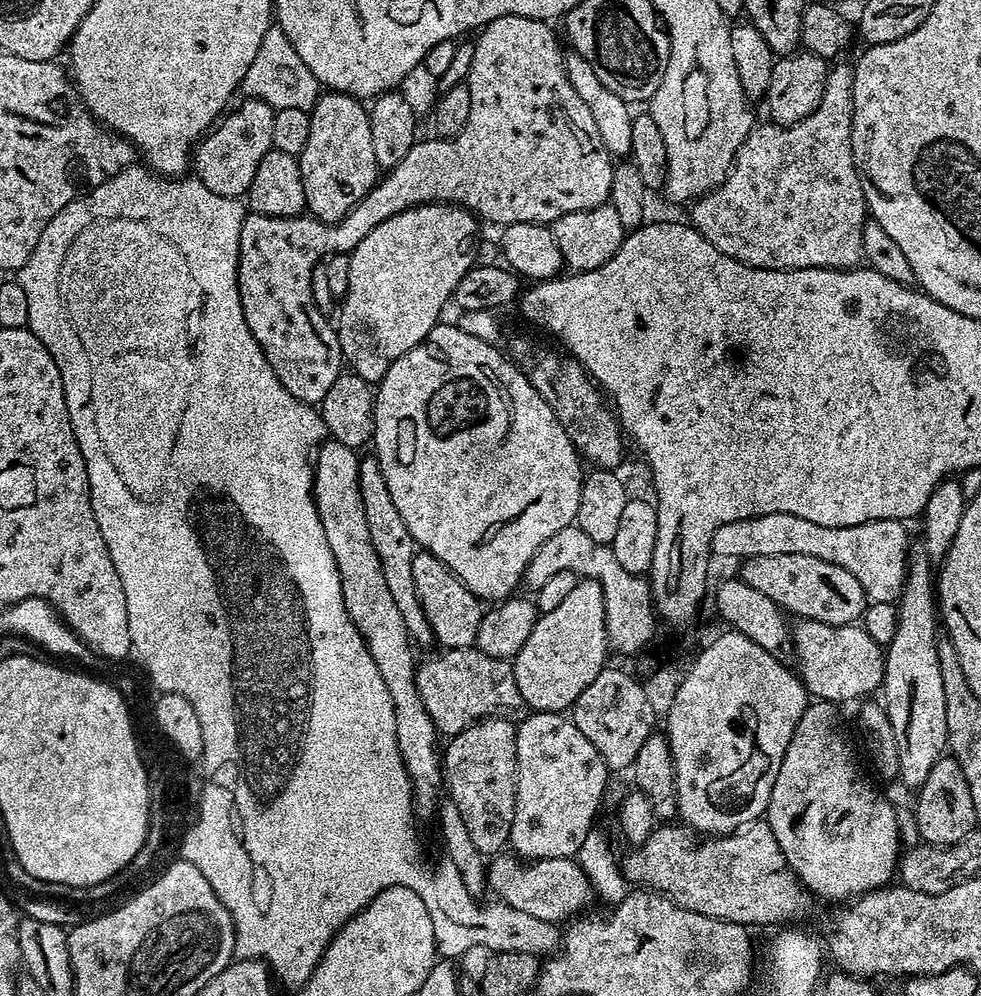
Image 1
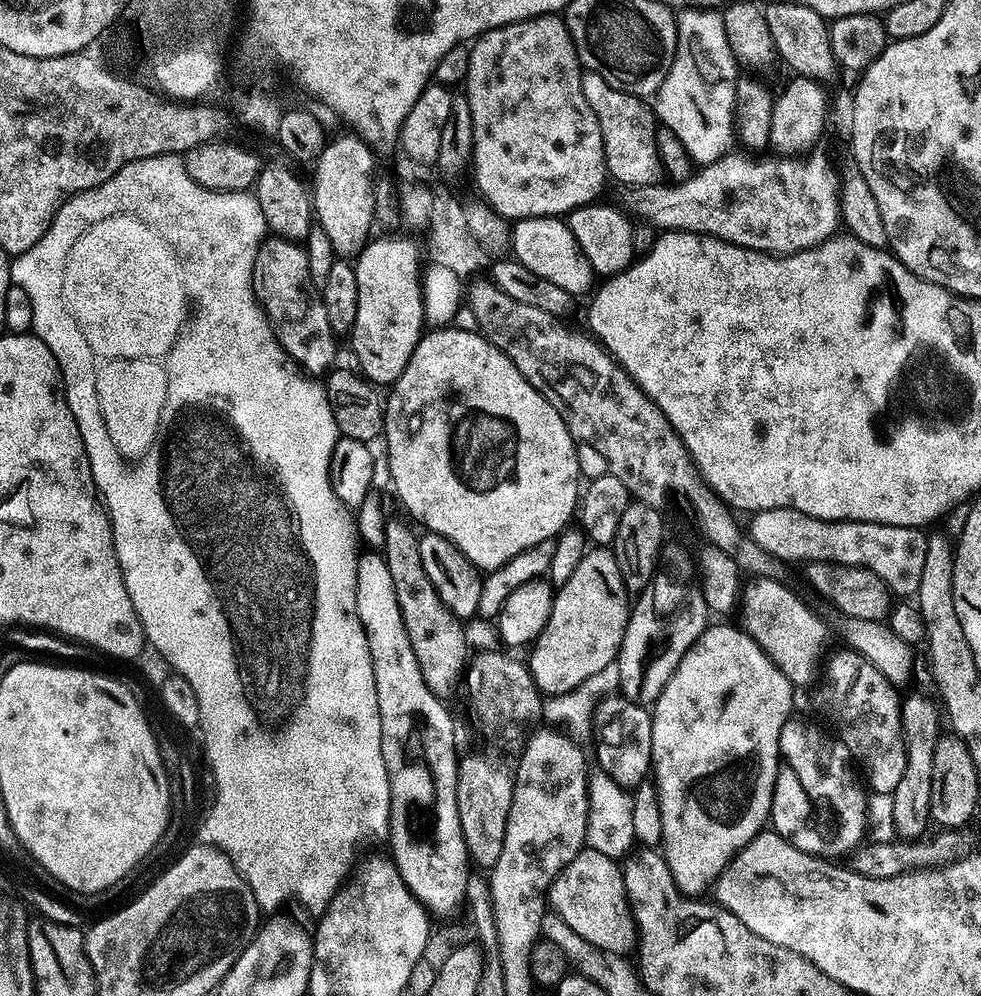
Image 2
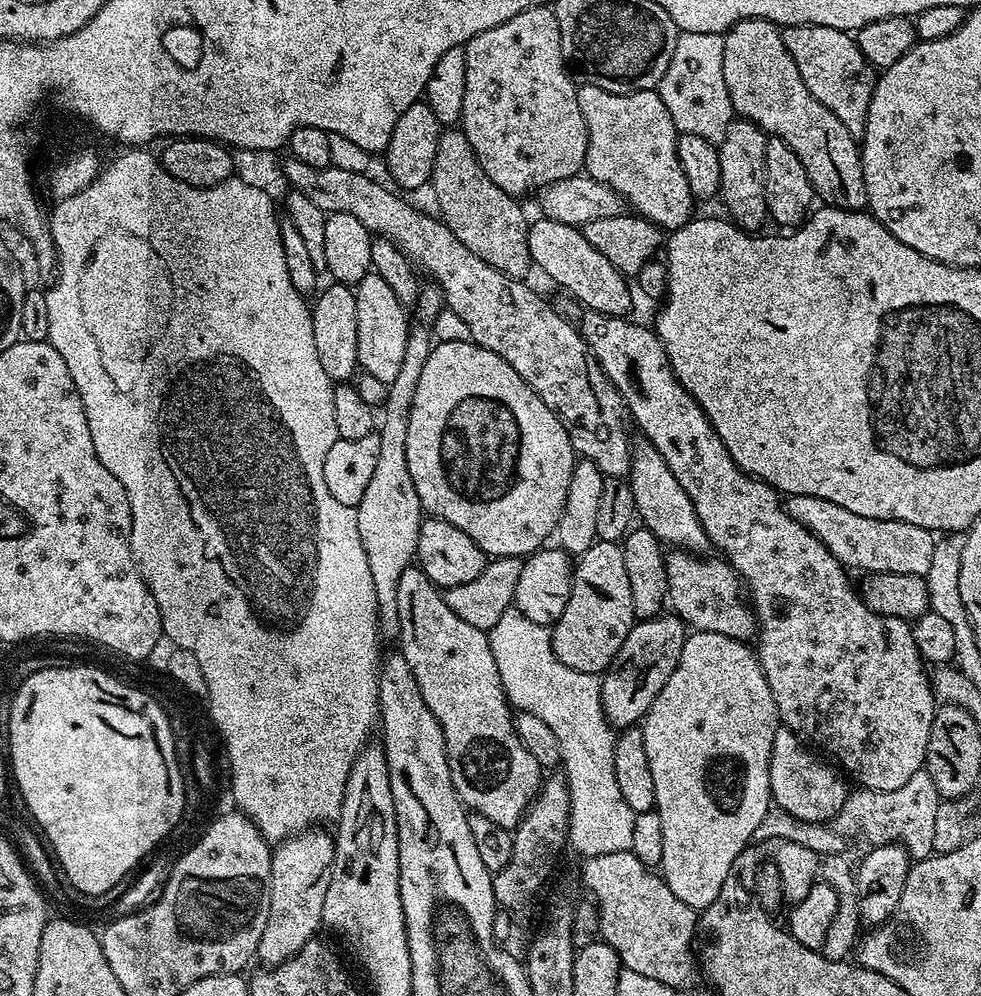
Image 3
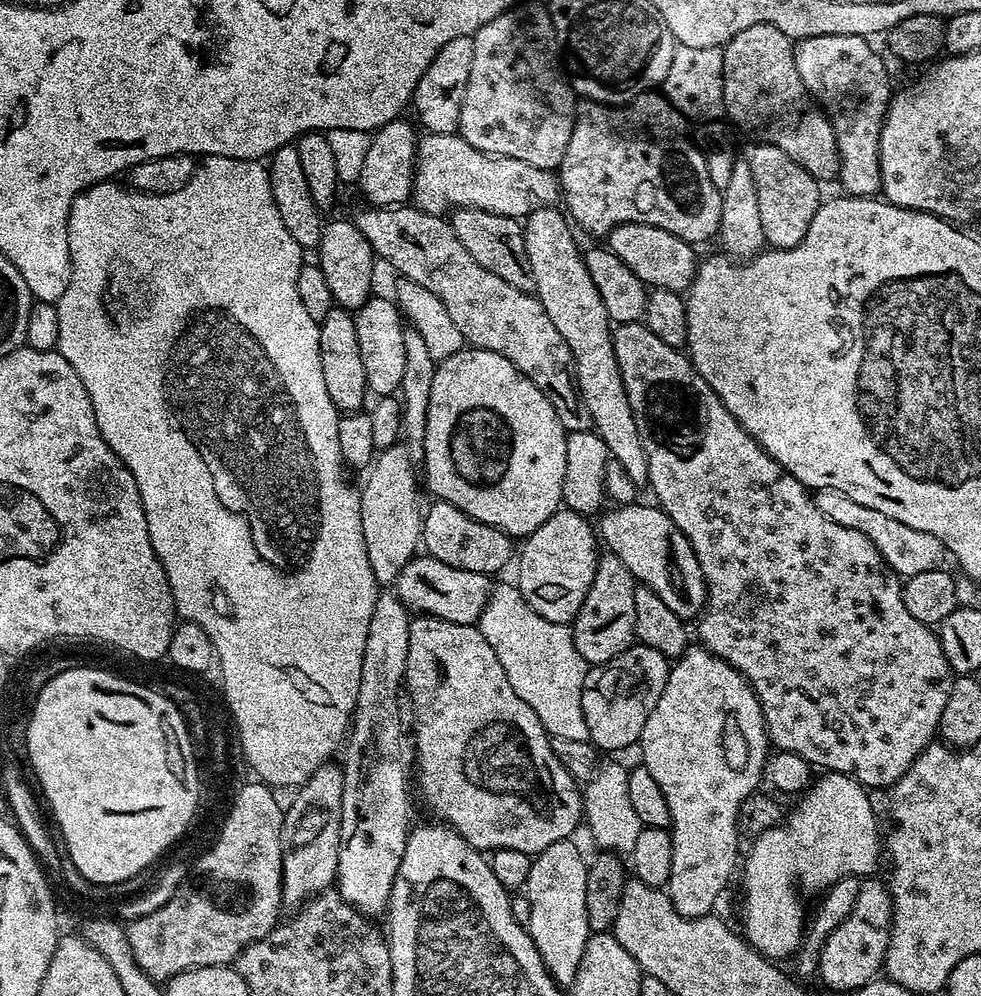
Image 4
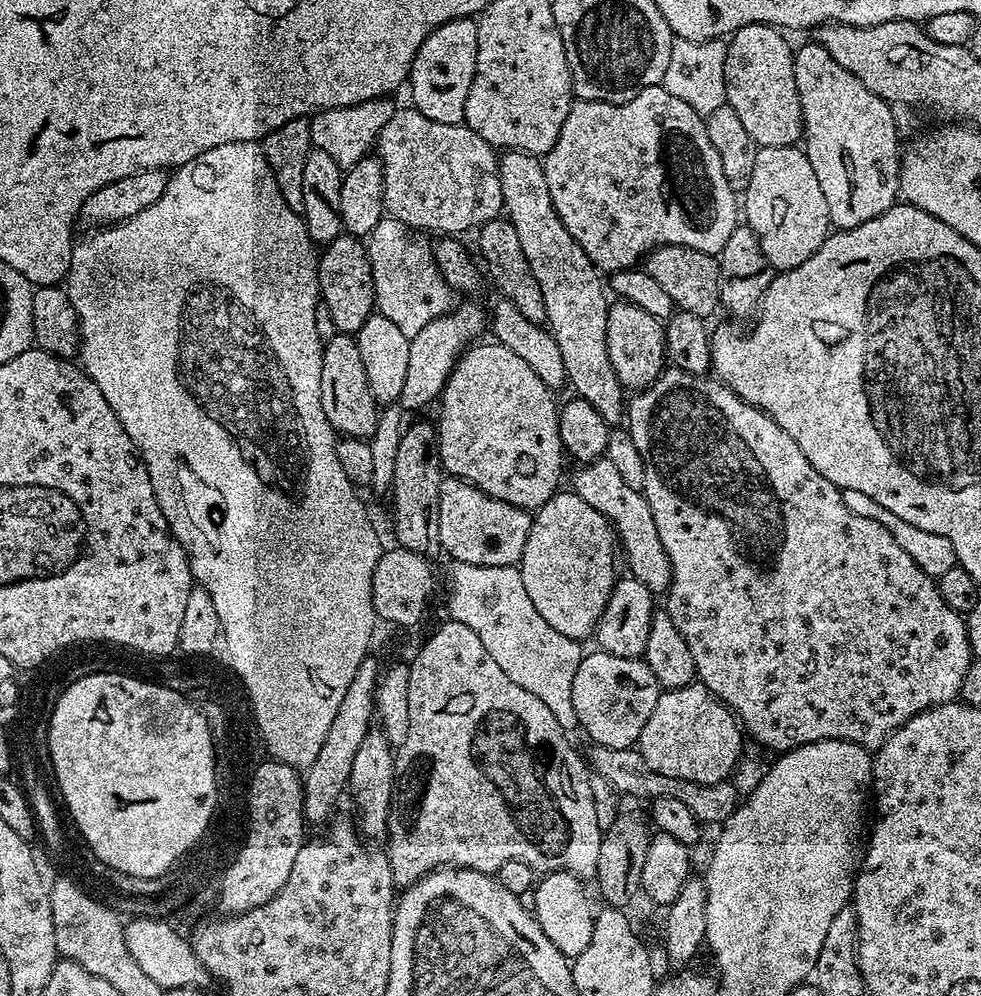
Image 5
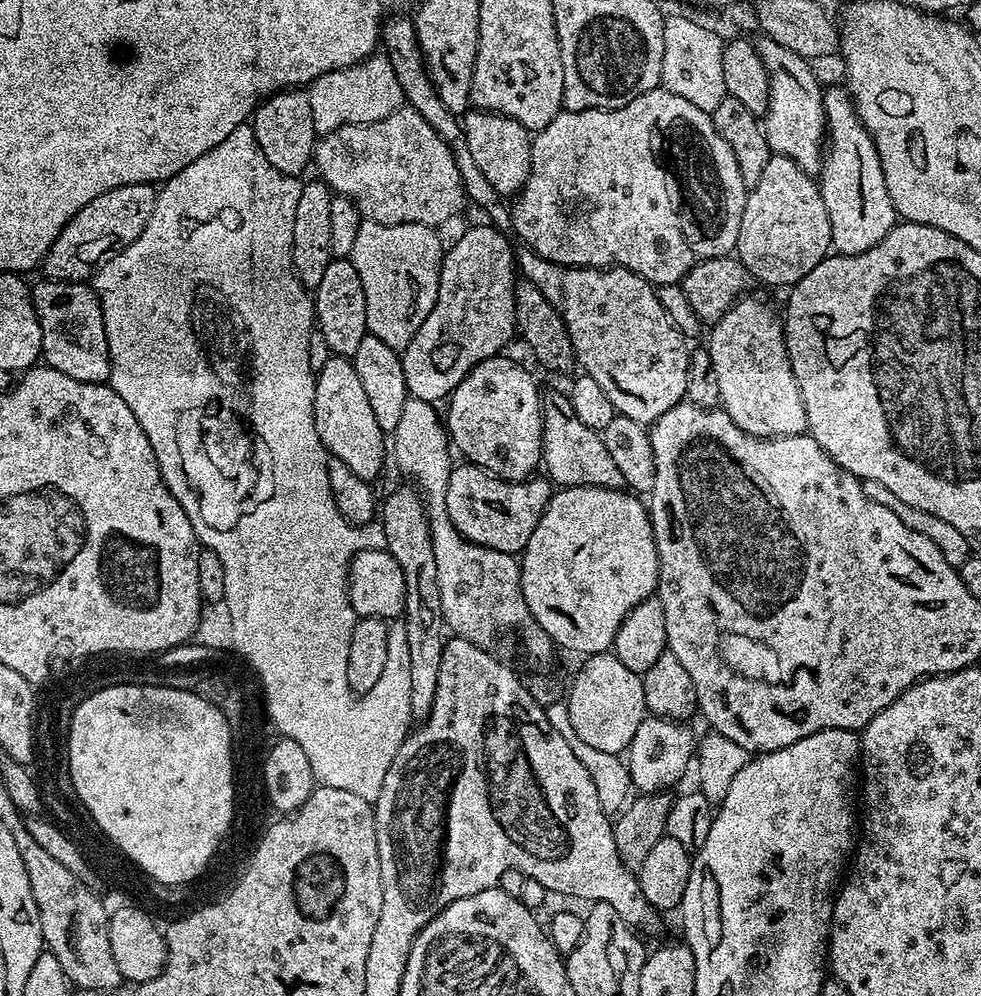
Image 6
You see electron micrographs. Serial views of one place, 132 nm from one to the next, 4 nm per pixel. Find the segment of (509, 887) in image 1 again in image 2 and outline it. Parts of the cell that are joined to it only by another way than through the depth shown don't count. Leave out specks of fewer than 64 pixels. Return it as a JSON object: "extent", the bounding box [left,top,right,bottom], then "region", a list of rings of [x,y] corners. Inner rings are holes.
{"extent":[546,847,638,954],"region":[[[583,847],[552,883],[546,897],[551,911],[564,920],[566,926],[594,946],[604,951],[628,954],[638,944],[638,925],[628,905],[624,889],[623,867],[613,857],[598,854],[598,850]]]}

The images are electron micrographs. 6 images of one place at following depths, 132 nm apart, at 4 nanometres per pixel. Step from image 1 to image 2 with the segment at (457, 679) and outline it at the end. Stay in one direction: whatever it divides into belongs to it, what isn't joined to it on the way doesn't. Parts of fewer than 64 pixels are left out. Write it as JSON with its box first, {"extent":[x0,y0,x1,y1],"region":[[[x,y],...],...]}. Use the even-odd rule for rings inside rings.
{"extent":[466,651,542,754],"region":[[[507,651],[480,652],[471,657],[466,670],[468,696],[472,699],[472,712],[488,740],[500,748],[519,754],[523,752],[529,736],[542,720],[542,693],[532,682],[528,665],[514,660]]]}

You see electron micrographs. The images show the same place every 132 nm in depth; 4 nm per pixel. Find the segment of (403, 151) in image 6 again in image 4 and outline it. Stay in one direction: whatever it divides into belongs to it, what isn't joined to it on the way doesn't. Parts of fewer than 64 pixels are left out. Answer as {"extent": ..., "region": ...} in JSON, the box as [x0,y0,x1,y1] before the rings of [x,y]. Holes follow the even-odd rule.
{"extent":[410,132,562,218],"region":[[[429,132],[421,135],[416,142],[415,172],[413,174],[410,200],[415,207],[421,208],[424,212],[429,212],[435,216],[444,216],[457,208],[477,208],[478,210],[486,210],[490,214],[502,214],[503,216],[526,218],[531,212],[538,210],[539,208],[550,208],[559,205],[562,200],[562,193],[560,191],[560,177],[555,171],[547,168],[539,168],[538,166],[530,166],[526,162],[518,162],[518,158],[492,156],[489,152],[474,150],[474,146],[470,146],[470,142],[466,142],[459,134],[438,134],[437,132]]]}

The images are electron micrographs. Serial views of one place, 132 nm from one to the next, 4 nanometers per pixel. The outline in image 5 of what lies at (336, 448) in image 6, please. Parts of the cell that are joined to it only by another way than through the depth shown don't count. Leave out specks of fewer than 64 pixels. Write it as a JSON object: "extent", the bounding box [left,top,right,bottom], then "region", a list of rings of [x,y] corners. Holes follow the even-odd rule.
{"extent":[322,334,378,440],"region":[[[337,334],[323,341],[322,354],[322,414],[341,437],[353,436],[368,440],[376,429],[378,405],[366,386],[366,369],[362,366],[362,354],[358,354],[355,335]]]}

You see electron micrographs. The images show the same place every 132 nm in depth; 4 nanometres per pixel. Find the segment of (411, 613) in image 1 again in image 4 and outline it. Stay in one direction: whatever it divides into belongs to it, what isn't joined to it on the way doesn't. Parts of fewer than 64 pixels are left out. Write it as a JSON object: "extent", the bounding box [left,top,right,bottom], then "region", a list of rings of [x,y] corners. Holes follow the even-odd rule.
{"extent":[404,614,582,857],"region":[[[416,614],[412,616],[410,622],[410,650],[406,650],[406,674],[404,675],[404,683],[406,691],[412,699],[412,715],[411,719],[416,720],[416,776],[414,772],[414,784],[420,787],[420,796],[424,799],[424,804],[433,812],[437,821],[449,825],[462,838],[466,838],[466,842],[470,842],[470,846],[481,850],[495,850],[505,848],[506,850],[522,850],[530,857],[535,857],[537,852],[546,850],[546,846],[554,846],[554,842],[569,839],[573,835],[572,831],[582,824],[582,792],[578,787],[578,781],[566,770],[566,766],[562,766],[562,762],[558,762],[558,754],[554,754],[552,749],[552,737],[548,735],[547,730],[542,726],[542,722],[538,718],[538,714],[534,714],[534,710],[530,706],[526,706],[526,702],[522,702],[522,698],[518,698],[518,694],[514,694],[514,686],[510,686],[510,678],[506,678],[506,670],[502,670],[502,662],[498,662],[498,654],[494,654],[494,646],[490,646],[490,642],[486,642],[486,638],[480,632],[476,624],[459,624],[458,622],[450,622],[443,620],[437,616],[425,616]]]}

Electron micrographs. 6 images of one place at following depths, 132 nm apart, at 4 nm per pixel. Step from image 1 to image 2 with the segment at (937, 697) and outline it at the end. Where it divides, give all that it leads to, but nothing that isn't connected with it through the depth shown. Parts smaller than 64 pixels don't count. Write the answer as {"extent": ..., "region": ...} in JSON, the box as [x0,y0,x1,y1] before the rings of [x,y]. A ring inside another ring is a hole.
{"extent":[890,695,942,842],"region":[[[905,695],[903,697],[901,716],[904,726],[904,745],[906,746],[906,771],[902,773],[898,786],[894,786],[890,803],[892,803],[892,828],[901,836],[899,839],[904,842],[921,839],[927,833],[924,831],[927,830],[928,824],[930,825],[930,821],[932,820],[930,798],[932,797],[932,783],[934,782],[934,746],[942,735],[942,729],[940,729],[942,716],[938,708],[937,712],[935,706],[924,696]]]}

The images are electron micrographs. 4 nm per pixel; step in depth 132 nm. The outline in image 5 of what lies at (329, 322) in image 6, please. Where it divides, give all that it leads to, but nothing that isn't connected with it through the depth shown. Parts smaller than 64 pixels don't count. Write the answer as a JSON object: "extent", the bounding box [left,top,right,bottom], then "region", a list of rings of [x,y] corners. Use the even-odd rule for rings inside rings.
{"extent":[318,234,376,334],"region":[[[341,234],[337,240],[331,240],[318,256],[318,282],[320,283],[320,300],[326,306],[326,310],[330,310],[330,318],[334,318],[334,326],[337,333],[354,334],[362,326],[362,322],[366,322],[368,316],[373,315],[376,307],[376,295],[374,294],[374,274],[370,270],[370,262],[368,261],[368,249],[357,237],[347,234]]]}

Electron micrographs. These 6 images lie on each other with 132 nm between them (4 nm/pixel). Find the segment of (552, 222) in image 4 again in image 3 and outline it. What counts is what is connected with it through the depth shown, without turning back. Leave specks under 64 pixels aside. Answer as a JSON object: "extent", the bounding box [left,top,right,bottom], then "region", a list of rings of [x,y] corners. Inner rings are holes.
{"extent":[628,439,710,554],"region":[[[645,439],[638,442],[633,445],[628,481],[639,521],[643,527],[650,529],[661,543],[670,543],[670,546],[685,548],[696,554],[707,553],[704,551],[709,551],[710,548],[708,535],[706,530],[702,530],[702,522],[698,522],[697,512],[689,496],[674,478],[673,472],[655,446]]]}

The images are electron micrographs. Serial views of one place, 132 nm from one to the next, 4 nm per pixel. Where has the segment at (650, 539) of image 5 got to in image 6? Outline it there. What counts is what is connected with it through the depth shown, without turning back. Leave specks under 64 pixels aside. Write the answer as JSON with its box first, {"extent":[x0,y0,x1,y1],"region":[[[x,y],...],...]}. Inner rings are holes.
{"extent":[542,391,624,488],"region":[[[562,391],[547,392],[542,396],[544,413],[544,433],[542,434],[542,468],[547,479],[560,488],[574,486],[602,486],[618,488],[624,484],[622,474],[618,474],[618,466],[614,466],[614,458],[606,451],[606,442],[602,442],[600,432],[586,426],[577,411],[571,405],[569,397]]]}

